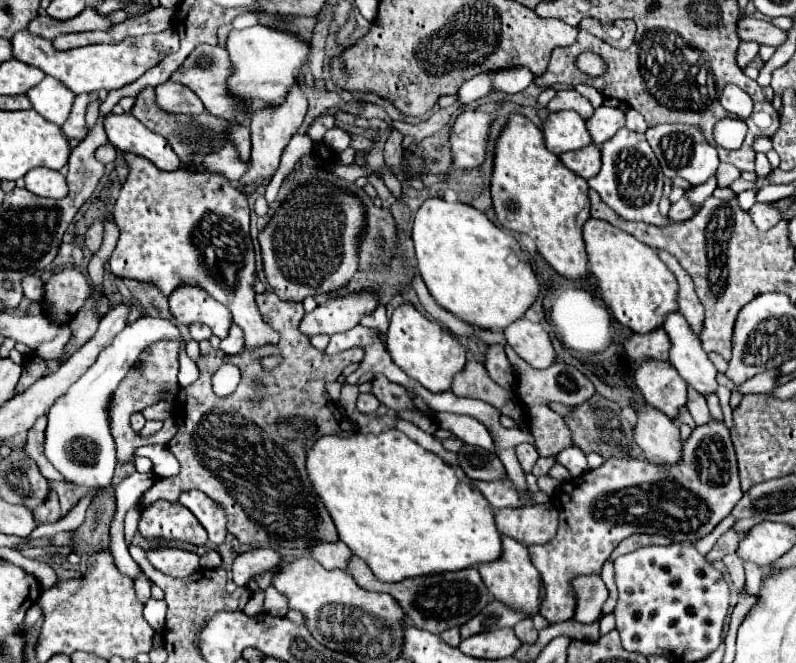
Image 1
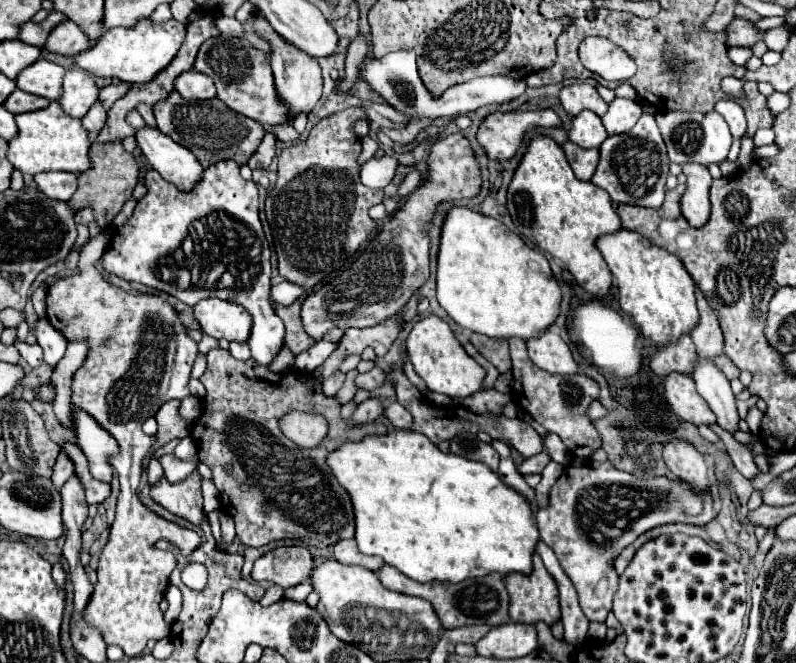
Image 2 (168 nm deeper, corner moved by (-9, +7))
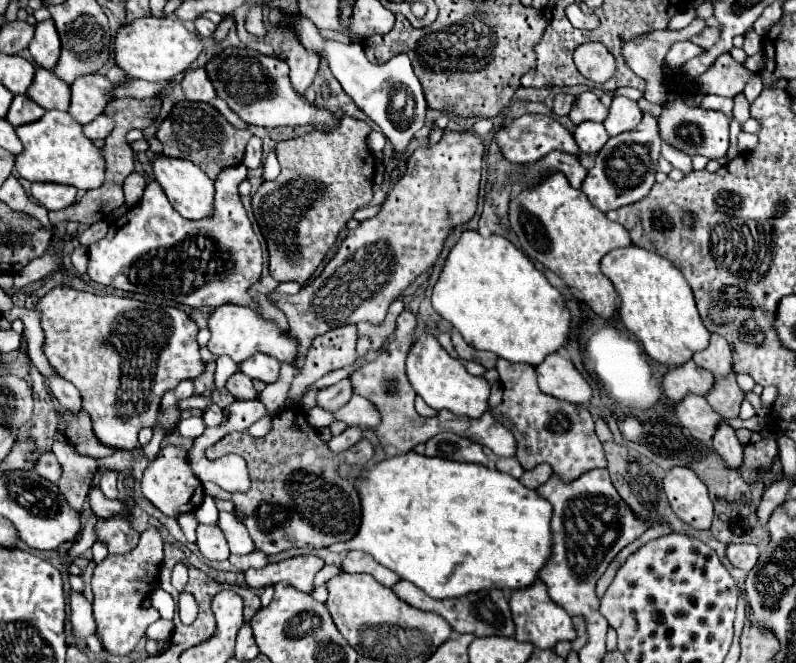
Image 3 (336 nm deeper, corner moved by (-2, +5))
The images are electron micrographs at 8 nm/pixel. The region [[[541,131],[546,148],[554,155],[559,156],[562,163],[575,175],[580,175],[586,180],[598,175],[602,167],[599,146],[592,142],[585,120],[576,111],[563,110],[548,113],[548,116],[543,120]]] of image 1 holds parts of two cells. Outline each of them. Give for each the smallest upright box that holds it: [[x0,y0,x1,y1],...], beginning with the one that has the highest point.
[[541,110,593,156],[559,143,602,180]]

